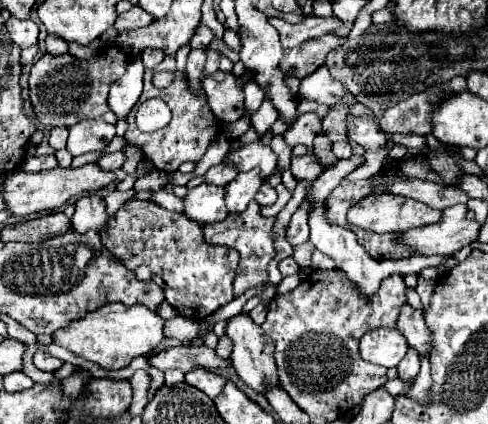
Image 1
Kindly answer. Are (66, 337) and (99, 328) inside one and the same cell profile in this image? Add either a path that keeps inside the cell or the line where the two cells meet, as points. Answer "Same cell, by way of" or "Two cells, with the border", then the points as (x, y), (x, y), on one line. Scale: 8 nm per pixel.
Same cell, by way of (82, 328)

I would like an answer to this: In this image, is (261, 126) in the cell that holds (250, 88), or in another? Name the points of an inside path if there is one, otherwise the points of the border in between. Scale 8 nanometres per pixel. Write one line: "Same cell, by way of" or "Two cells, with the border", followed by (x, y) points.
Two cells, with the border (251, 115), (258, 111), (260, 106), (262, 106), (265, 97)

